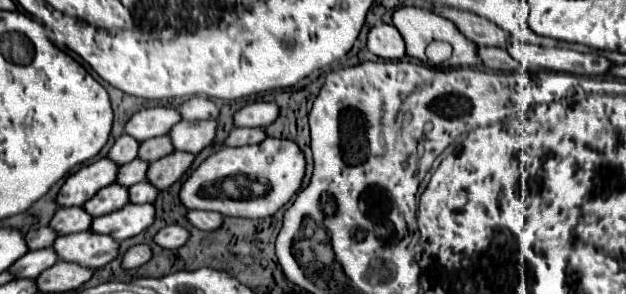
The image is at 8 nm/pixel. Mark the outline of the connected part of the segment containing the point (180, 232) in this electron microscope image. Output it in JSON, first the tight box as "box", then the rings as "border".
{"box":[155,225,191,249],"border":[[[167,225],[155,235],[155,243],[165,247],[165,249],[179,249],[187,243],[189,235],[191,233],[181,225]]]}

